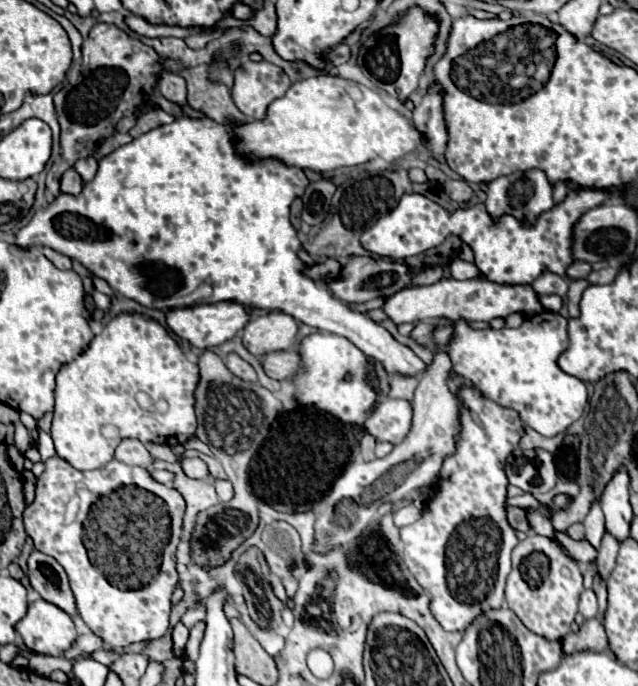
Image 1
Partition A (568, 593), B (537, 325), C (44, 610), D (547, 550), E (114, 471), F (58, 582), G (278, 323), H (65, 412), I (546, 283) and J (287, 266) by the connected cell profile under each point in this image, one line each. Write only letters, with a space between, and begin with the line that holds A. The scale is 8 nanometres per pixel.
A D
B
C
E
F
G
H
I
J

